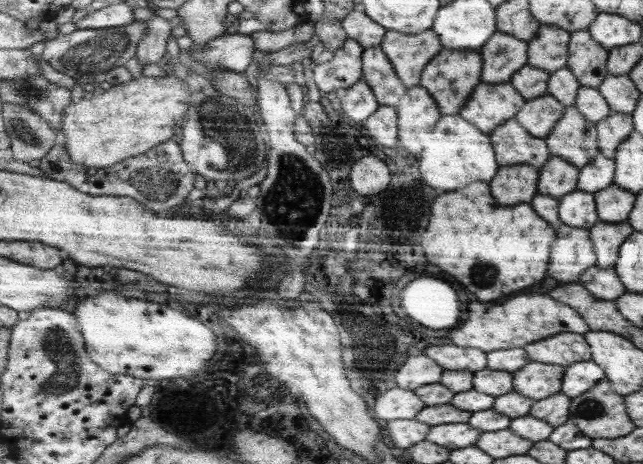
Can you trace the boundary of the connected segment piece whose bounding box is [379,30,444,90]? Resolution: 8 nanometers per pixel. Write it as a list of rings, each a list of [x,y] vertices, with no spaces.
[[[386,30],[379,46],[389,57],[398,78],[409,90],[420,84],[424,66],[442,50],[441,38],[434,31],[410,34]]]

